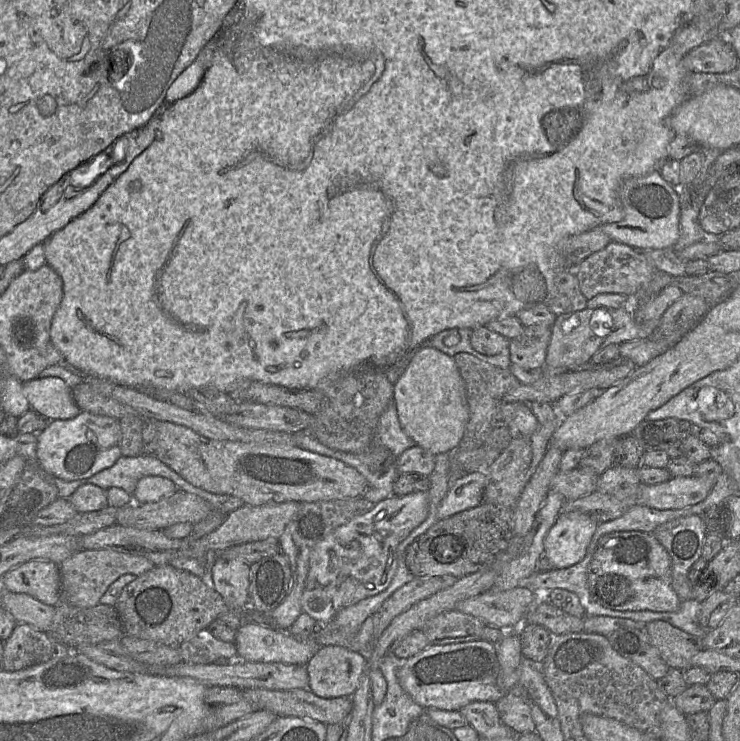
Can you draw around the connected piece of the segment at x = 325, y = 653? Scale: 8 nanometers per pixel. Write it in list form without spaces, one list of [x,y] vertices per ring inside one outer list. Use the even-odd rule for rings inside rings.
[[[322,646],[306,664],[309,689],[322,698],[352,697],[366,670],[366,659],[341,646]]]

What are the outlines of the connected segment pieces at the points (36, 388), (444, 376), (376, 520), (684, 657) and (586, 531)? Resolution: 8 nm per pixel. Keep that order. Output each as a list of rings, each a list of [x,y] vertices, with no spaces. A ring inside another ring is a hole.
[[[58,377],[26,381],[22,393],[32,410],[50,420],[72,419],[81,412],[72,397],[72,388]]]
[[[419,347],[394,384],[394,402],[404,432],[433,455],[452,453],[469,421],[465,383],[454,358],[430,347]]]
[[[428,491],[392,495],[332,531],[311,551],[302,611],[319,623],[327,623],[341,609],[386,589],[397,569],[397,546],[428,513]]]
[[[665,621],[645,623],[644,631],[670,669],[691,668],[693,657],[704,649],[701,638]]]
[[[561,512],[544,541],[544,556],[554,569],[568,568],[580,562],[598,526],[589,514]]]

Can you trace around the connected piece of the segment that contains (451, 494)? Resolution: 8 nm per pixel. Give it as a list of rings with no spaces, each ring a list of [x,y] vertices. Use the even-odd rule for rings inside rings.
[[[481,472],[465,474],[453,480],[439,504],[438,520],[478,506],[483,501],[486,483],[487,477]]]

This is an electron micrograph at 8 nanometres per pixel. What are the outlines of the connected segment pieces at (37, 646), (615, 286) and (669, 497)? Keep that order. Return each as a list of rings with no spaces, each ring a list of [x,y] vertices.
[[[17,623],[5,641],[3,670],[14,672],[47,662],[52,658],[52,650],[52,637],[49,633],[25,623]]]
[[[613,241],[574,268],[579,288],[587,300],[601,293],[635,296],[652,279],[655,272],[643,251]]]
[[[692,475],[673,477],[668,481],[648,485],[640,483],[637,504],[658,510],[676,510],[696,505],[706,499],[712,484]]]

